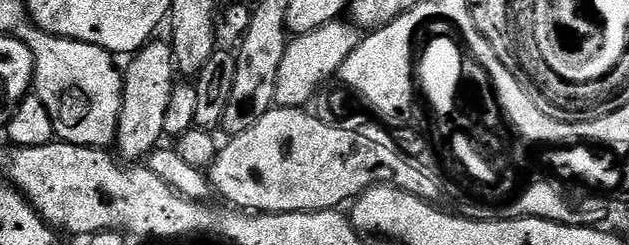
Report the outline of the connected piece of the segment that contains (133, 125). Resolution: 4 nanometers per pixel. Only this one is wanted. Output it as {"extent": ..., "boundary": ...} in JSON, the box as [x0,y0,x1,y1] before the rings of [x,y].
{"extent":[115,42,177,161],"boundary":[[[148,42],[130,56],[127,71],[122,72],[123,100],[119,114],[119,128],[115,134],[118,154],[127,161],[143,161],[164,142],[165,109],[169,109],[169,97],[177,82],[175,52],[170,42]]]}

